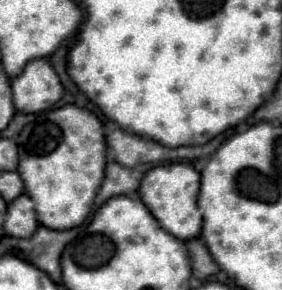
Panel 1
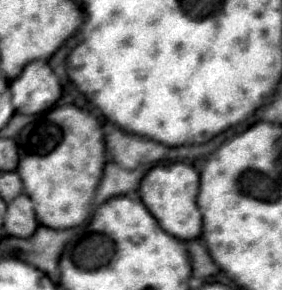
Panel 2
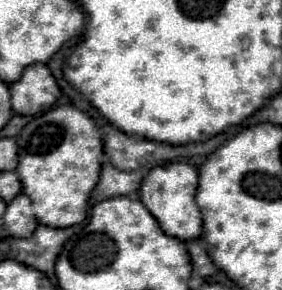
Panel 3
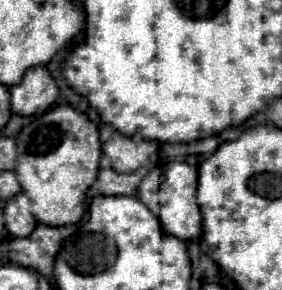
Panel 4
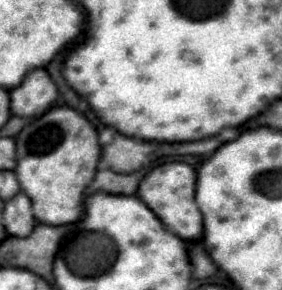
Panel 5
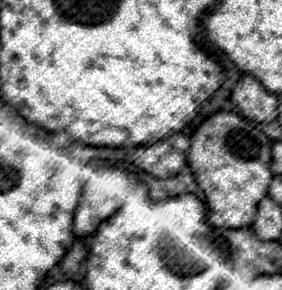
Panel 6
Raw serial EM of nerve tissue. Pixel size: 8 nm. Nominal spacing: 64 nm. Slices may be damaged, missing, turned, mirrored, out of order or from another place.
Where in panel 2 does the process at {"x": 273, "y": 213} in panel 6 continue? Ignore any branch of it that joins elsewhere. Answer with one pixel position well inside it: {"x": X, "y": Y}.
{"x": 20, "y": 222}

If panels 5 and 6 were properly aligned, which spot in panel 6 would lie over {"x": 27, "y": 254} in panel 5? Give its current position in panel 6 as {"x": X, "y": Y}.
{"x": 259, "y": 258}

